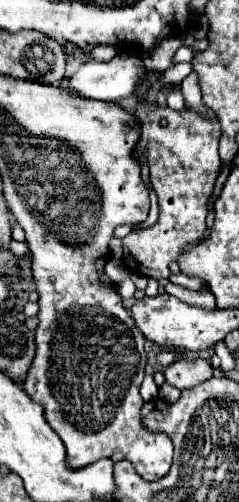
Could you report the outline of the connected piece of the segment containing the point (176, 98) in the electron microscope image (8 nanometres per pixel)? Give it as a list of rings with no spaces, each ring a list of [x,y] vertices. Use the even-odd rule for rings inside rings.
[[[173,87],[169,93],[167,93],[167,105],[171,107],[171,109],[183,109],[183,105],[185,105],[185,99],[183,99],[183,95],[181,95],[181,91],[179,91],[179,87]]]

